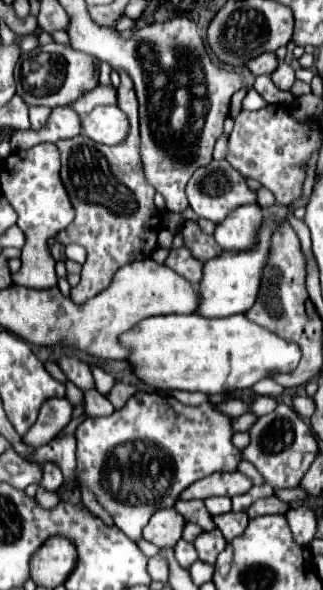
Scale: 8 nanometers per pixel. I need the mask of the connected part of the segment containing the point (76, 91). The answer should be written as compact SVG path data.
M47 44L41 46L39 50L43 52L51 52L51 54L61 54L67 60L67 74L65 74L65 82L63 86L47 96L31 96L23 90L21 80L16 82L16 94L18 94L29 106L69 106L69 102L75 102L85 90L93 90L93 86L97 86L99 82L99 60L83 54L83 52L75 52L73 48L67 48L63 44Z

